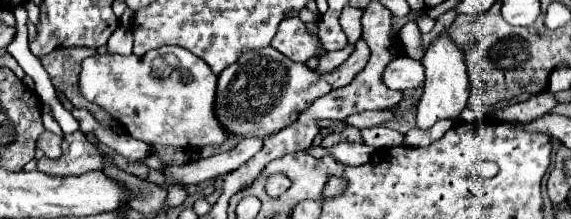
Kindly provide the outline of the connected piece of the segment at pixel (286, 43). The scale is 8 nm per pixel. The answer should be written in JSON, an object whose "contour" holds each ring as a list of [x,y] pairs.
{"contour":[[[297,16],[285,18],[279,24],[279,30],[271,40],[271,46],[295,62],[307,62],[309,58],[321,56],[319,38],[309,34],[305,24]]]}

